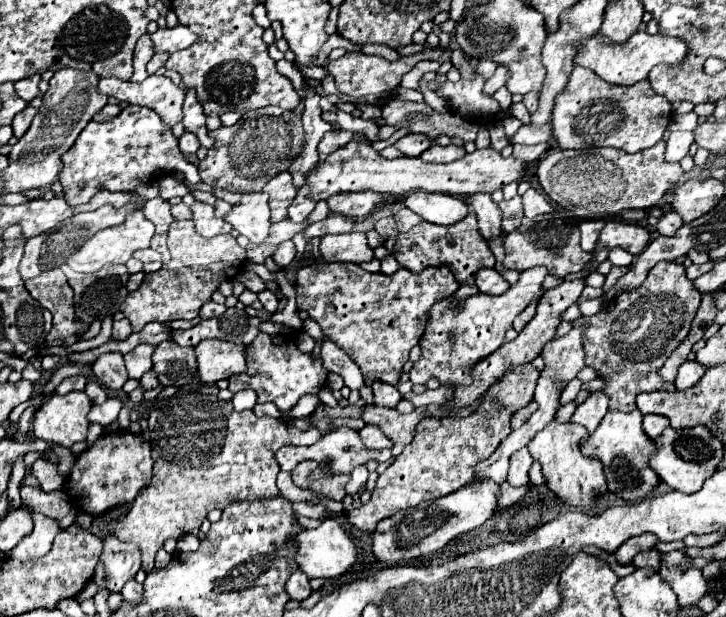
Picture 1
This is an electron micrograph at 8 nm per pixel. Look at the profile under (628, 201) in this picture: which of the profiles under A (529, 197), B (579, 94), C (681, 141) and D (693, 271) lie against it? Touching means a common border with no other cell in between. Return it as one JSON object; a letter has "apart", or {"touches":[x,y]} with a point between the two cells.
{"A":{"touches":[547,197]},"B":{"touches":[609,146]},"C":{"touches":[665,158]},"D":"apart"}

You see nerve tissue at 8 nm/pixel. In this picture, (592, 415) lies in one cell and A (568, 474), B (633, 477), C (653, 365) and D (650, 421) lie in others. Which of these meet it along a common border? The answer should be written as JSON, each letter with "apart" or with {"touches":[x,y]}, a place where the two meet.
{"A":{"touches":[580,425]},"B":{"touches":[599,423]},"C":{"touches":[606,398]},"D":"apart"}

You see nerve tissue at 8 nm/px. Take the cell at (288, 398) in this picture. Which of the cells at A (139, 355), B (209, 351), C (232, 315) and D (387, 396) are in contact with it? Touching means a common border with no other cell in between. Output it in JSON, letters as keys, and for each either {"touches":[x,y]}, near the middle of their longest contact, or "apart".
{"A":"apart","B":{"touches":[246,364]},"C":{"touches":[253,339]},"D":"apart"}

